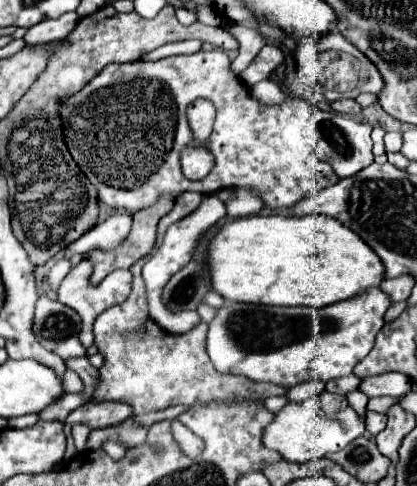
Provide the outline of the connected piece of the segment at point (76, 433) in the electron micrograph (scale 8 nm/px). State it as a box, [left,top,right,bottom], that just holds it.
[72,424,91,452]

